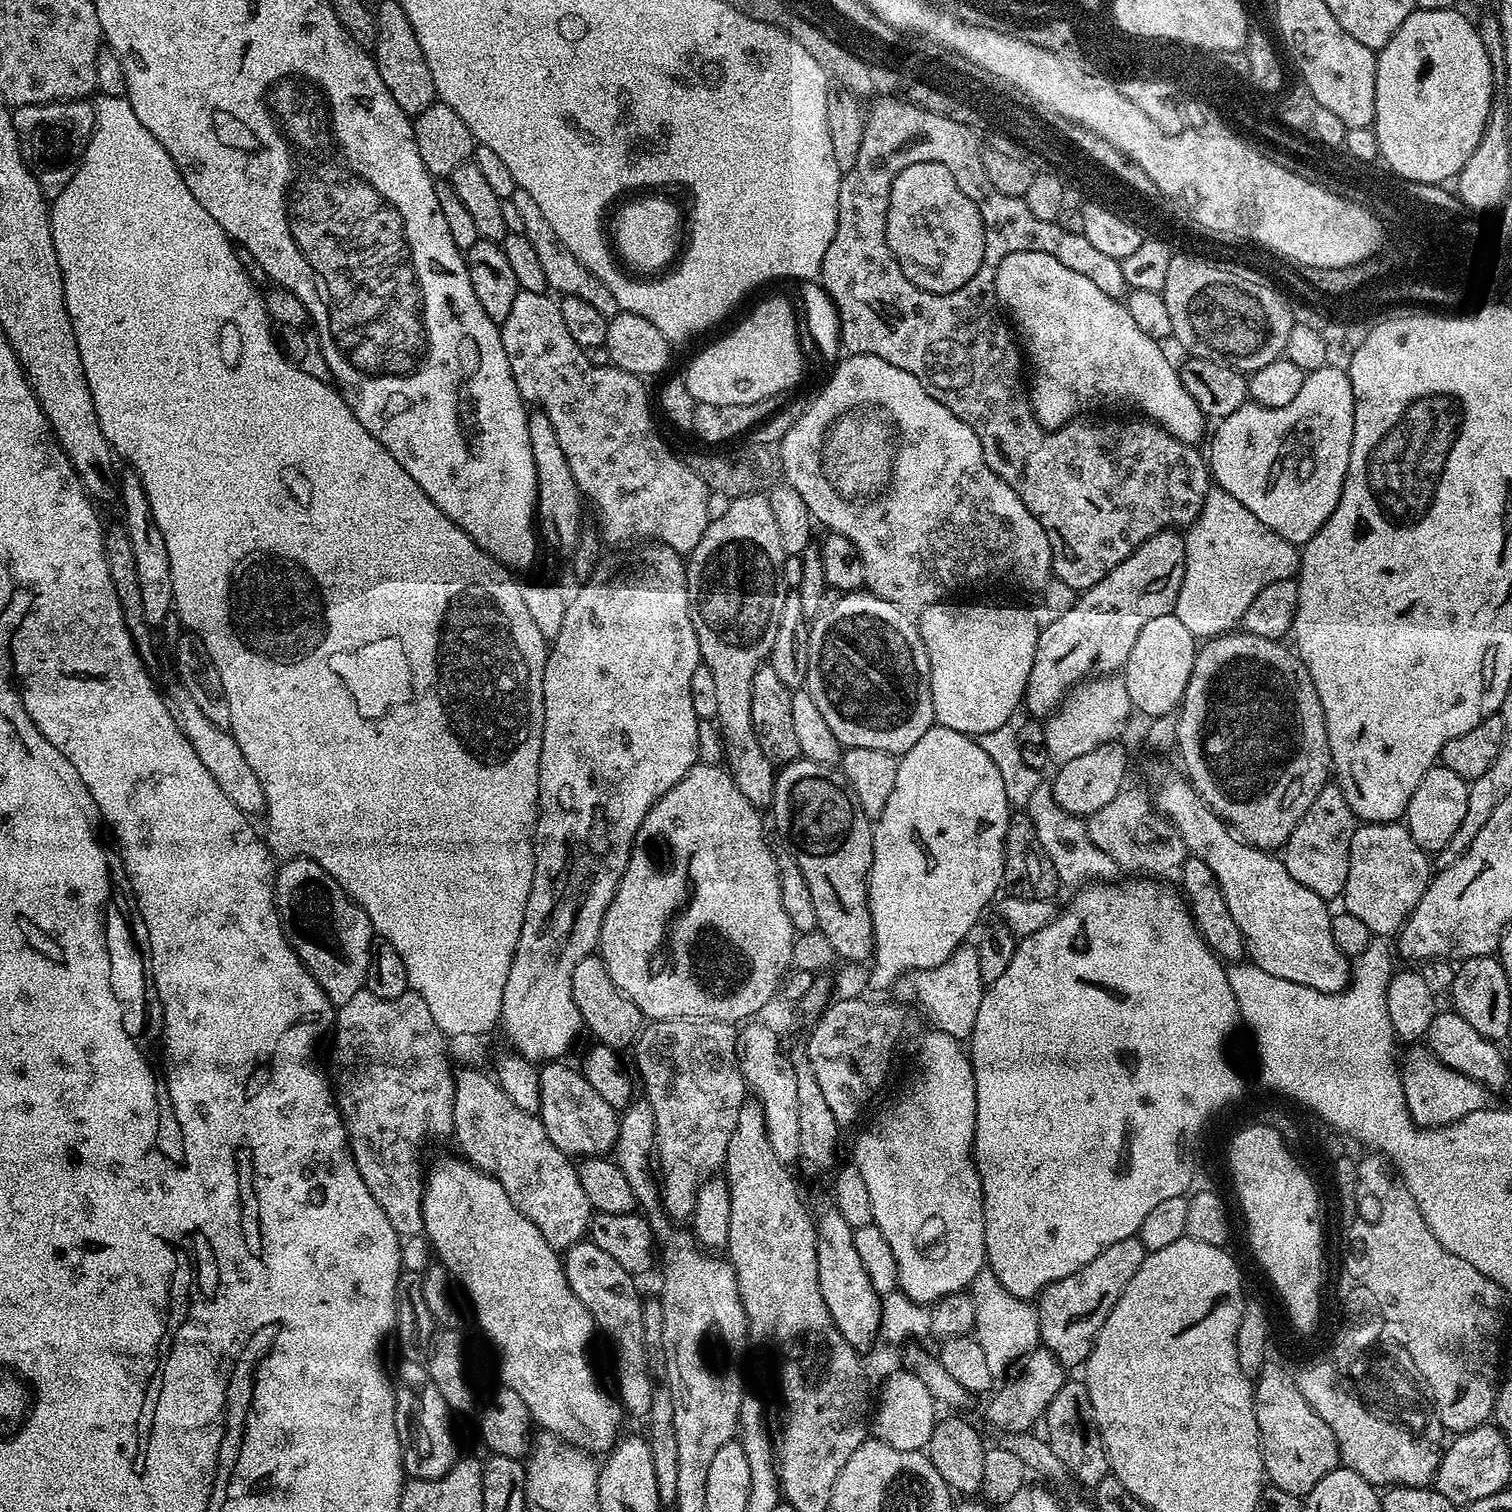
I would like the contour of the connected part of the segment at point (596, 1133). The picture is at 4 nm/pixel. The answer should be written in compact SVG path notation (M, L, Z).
M548 1062L545 1068L539 1069L540 1073L540 1111L538 1119L546 1130L550 1142L558 1146L565 1156L569 1158L583 1158L586 1156L608 1156L615 1149L618 1130L620 1129L620 1116L617 1109L610 1106L610 1102L605 1102L598 1093L594 1091L594 1086L586 1082L586 1078L568 1062Z

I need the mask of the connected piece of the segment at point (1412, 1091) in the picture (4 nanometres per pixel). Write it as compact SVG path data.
M1423 1043L1411 1045L1408 1053L1403 1054L1399 1065L1398 1088L1403 1094L1403 1107L1408 1109L1412 1123L1422 1128L1438 1128L1441 1124L1452 1124L1471 1112L1481 1112L1489 1107L1489 1089L1477 1080L1471 1080L1461 1072L1446 1066Z

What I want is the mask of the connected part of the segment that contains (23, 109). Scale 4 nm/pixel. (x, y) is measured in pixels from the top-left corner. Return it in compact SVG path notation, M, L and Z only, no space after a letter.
M87 99L52 100L48 104L27 104L11 109L12 125L18 138L18 146L30 174L38 182L46 198L55 198L70 186L70 178L80 169L84 151L88 148L88 138L96 128L96 109Z

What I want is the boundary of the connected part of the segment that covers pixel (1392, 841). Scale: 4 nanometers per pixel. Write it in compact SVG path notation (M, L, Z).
M1400 822L1387 824L1361 823L1350 838L1350 874L1346 874L1346 886L1342 897L1343 911L1354 914L1377 937L1386 938L1399 933L1411 916L1412 911L1420 905L1422 894L1428 889L1430 871L1428 872L1429 853L1417 846L1407 827Z

